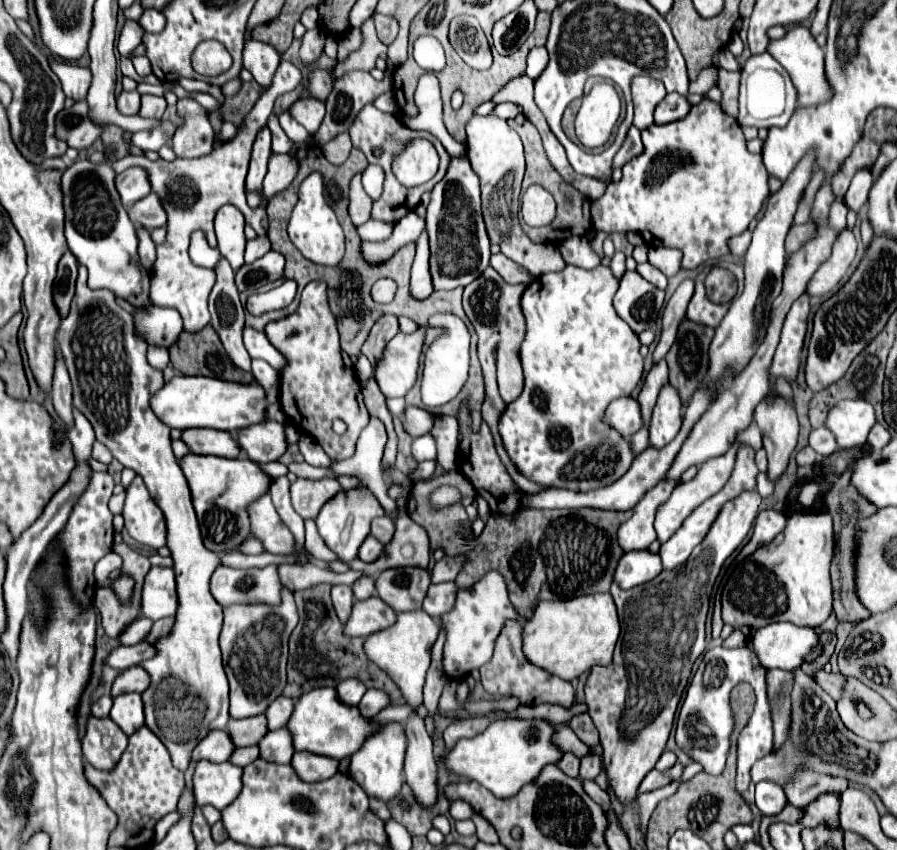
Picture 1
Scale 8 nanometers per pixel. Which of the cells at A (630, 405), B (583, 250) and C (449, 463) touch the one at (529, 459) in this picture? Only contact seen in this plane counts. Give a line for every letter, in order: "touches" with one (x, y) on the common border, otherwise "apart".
A: touches (610, 424)
B: touches (583, 267)
C: apart

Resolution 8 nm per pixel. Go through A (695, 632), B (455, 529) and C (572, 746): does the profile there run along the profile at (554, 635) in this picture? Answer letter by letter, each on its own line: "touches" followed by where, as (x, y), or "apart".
A: touches (618, 637)
B: touches (563, 599)
C: apart

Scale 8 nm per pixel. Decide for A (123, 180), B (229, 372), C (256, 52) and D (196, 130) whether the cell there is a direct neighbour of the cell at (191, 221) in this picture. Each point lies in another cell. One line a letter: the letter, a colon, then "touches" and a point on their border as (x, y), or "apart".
A: touches (143, 167)
B: touches (196, 331)
C: touches (274, 75)
D: touches (196, 157)

